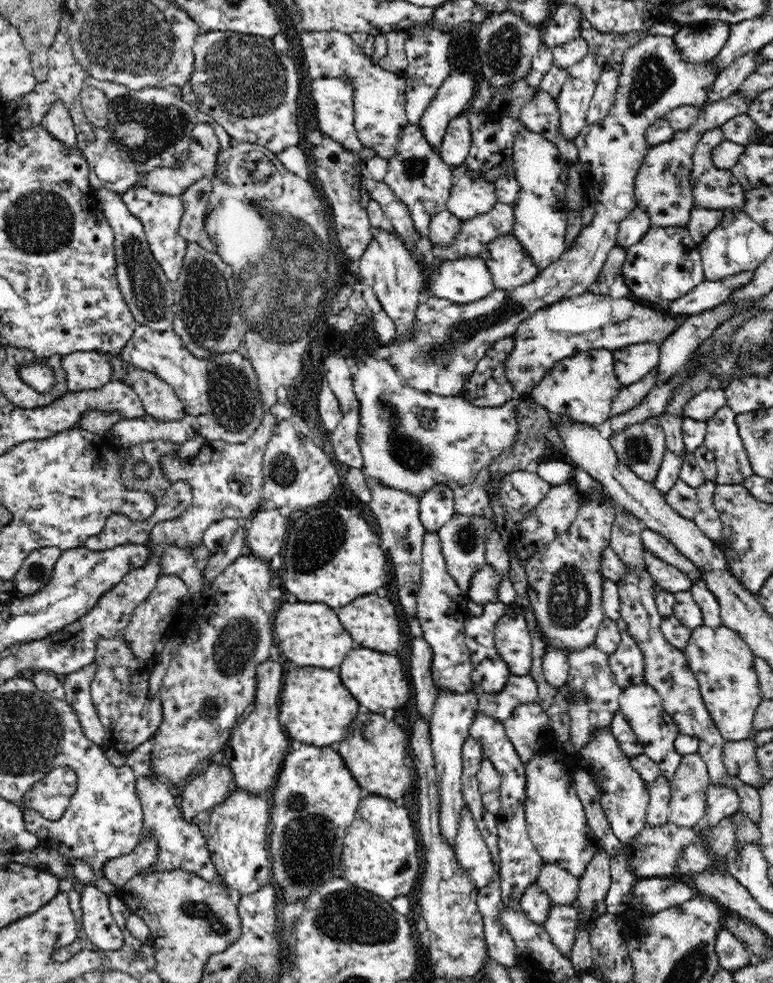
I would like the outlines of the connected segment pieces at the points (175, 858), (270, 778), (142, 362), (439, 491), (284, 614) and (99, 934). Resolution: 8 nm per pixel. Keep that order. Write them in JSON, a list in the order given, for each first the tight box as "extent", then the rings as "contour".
[{"extent":[135,775,221,882],"contour":[[[139,775],[135,782],[136,795],[140,798],[140,804],[143,810],[142,832],[140,840],[146,840],[148,835],[156,837],[158,843],[158,854],[152,866],[144,868],[140,873],[150,871],[165,871],[174,869],[184,869],[192,872],[208,882],[221,882],[221,876],[217,873],[210,851],[207,847],[207,840],[202,835],[198,825],[191,821],[184,820],[178,801],[170,793],[168,783],[162,780],[156,780],[155,777]]]},{"extent":[221,658,290,794],"contour":[[[268,658],[256,668],[257,686],[255,692],[254,710],[248,714],[244,722],[233,730],[230,740],[223,748],[221,757],[228,759],[228,766],[233,774],[237,788],[251,794],[264,794],[274,787],[274,783],[282,768],[284,757],[290,748],[290,736],[284,734],[284,728],[278,722],[278,700],[282,688],[282,665]]]},{"extent":[119,324,264,444],"contour":[[[140,324],[119,354],[130,365],[153,372],[167,382],[184,403],[187,414],[198,420],[199,434],[206,441],[244,444],[262,422],[264,405],[257,374],[241,351],[214,354],[212,358],[196,358],[173,330],[154,332]]]},{"extent":[419,485,456,533],"contour":[[[435,485],[419,500],[420,523],[426,533],[439,533],[456,513],[452,489],[446,485]]]},{"extent":[273,602,356,668],"contour":[[[284,602],[273,616],[273,634],[282,654],[298,667],[334,668],[340,666],[356,644],[341,622],[337,611],[320,602]]]},{"extent":[81,885,124,951],"contour":[[[86,885],[81,892],[84,933],[102,951],[116,951],[124,944],[122,930],[109,912],[109,895],[94,885]]]}]

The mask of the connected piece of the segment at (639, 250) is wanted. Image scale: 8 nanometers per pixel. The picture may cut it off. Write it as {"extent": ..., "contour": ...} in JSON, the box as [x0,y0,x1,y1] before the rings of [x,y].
{"extent":[621,226,705,306],"contour":[[[651,226],[643,234],[642,240],[628,248],[621,268],[621,278],[631,292],[629,296],[651,306],[686,296],[695,286],[705,281],[697,246],[685,226]]]}

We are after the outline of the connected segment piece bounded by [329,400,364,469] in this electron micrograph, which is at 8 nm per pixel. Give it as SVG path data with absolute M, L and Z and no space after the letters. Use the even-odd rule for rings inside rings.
M356 400L350 412L342 416L340 424L329 434L334 459L349 468L362 469L364 466L360 453L359 426L359 402Z

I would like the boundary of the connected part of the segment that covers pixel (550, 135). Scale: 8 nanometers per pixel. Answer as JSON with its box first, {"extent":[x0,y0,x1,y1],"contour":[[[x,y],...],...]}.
{"extent":[519,89,579,164],"contour":[[[539,89],[520,112],[519,120],[530,132],[537,132],[553,142],[568,164],[579,160],[579,152],[574,140],[565,140],[560,132],[560,111],[558,102],[552,95]]]}

